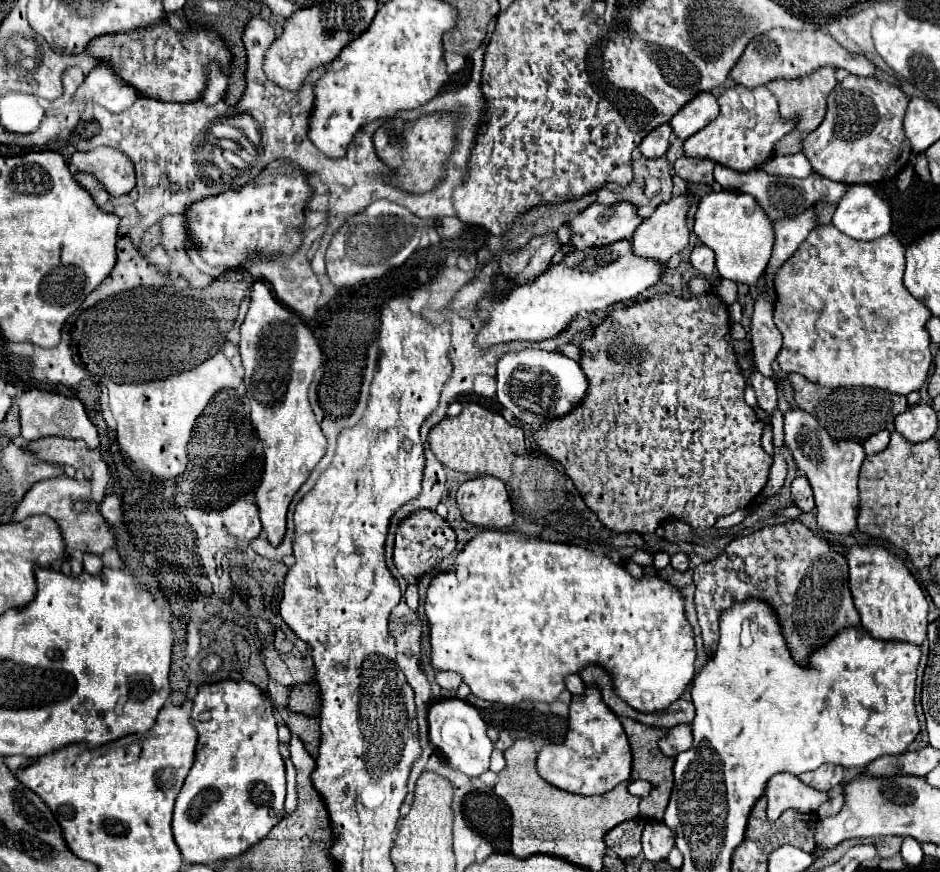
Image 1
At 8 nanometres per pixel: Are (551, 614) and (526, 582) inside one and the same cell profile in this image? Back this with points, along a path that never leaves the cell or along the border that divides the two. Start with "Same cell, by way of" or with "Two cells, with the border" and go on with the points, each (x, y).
Same cell, by way of (559, 604), (556, 587)

